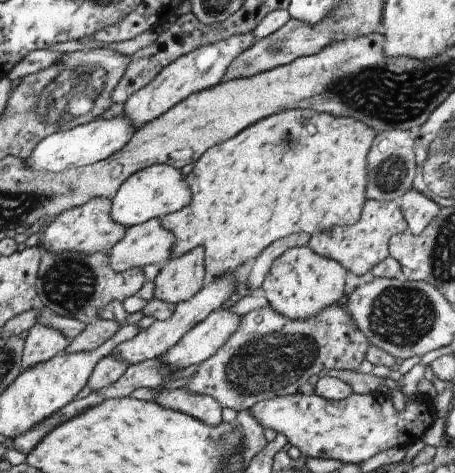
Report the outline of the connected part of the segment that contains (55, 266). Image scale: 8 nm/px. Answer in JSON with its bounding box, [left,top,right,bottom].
[36,249,145,325]

